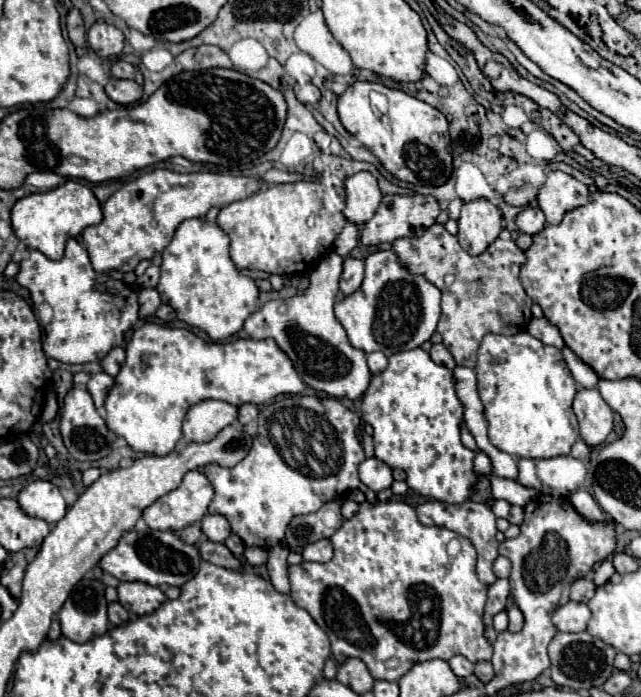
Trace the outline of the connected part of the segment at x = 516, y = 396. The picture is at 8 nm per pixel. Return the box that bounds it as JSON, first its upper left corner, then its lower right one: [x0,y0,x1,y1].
[474,332,578,458]

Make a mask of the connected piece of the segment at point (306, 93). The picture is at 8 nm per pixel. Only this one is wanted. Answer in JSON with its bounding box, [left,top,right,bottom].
[294,84,320,106]

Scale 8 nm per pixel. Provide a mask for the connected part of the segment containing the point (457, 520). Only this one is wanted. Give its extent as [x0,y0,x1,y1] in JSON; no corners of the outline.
[416,500,498,586]

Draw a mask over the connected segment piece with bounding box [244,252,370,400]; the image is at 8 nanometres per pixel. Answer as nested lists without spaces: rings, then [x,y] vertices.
[[[336,252],[322,256],[318,266],[310,272],[310,286],[304,294],[266,302],[246,320],[244,332],[254,340],[274,338],[276,344],[290,356],[302,380],[316,392],[356,400],[370,384],[370,370],[366,364],[366,354],[350,346],[344,328],[334,316],[334,300],[338,296],[338,280],[342,276],[343,264],[344,258]]]

